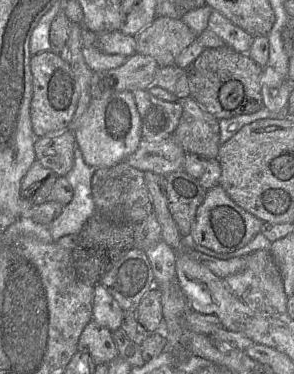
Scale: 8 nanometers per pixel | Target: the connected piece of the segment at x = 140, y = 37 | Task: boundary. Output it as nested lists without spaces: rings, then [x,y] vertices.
[[[156,17],[149,26],[135,36],[136,52],[154,58],[160,67],[172,66],[175,65],[175,59],[179,54],[192,44],[196,37],[182,19]]]

